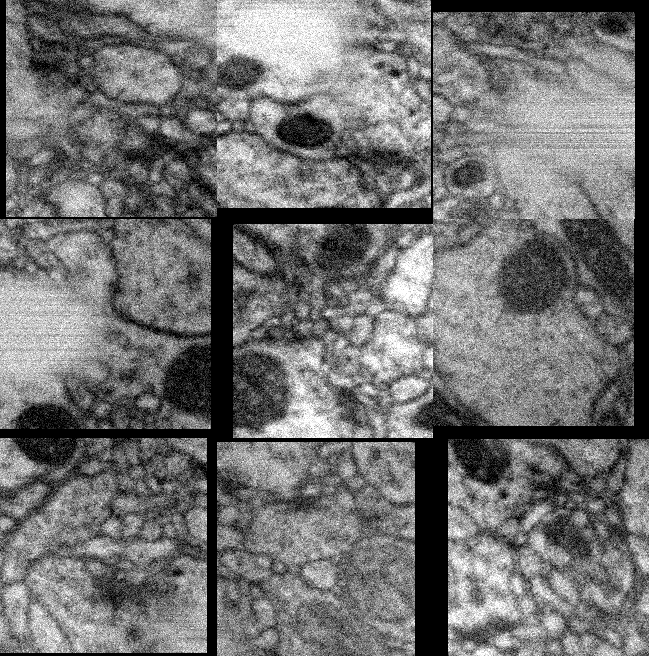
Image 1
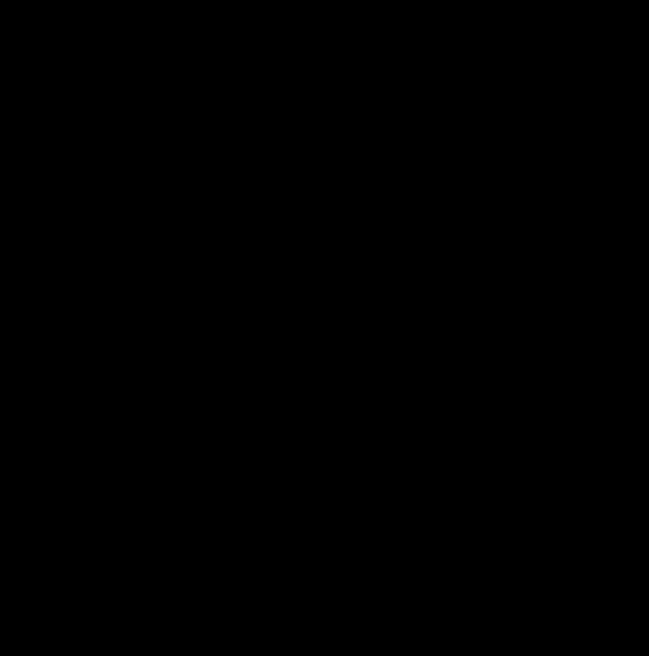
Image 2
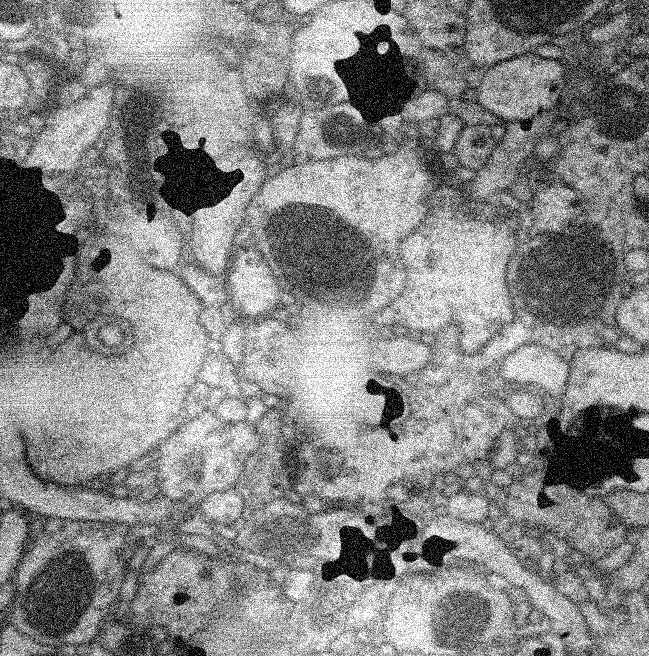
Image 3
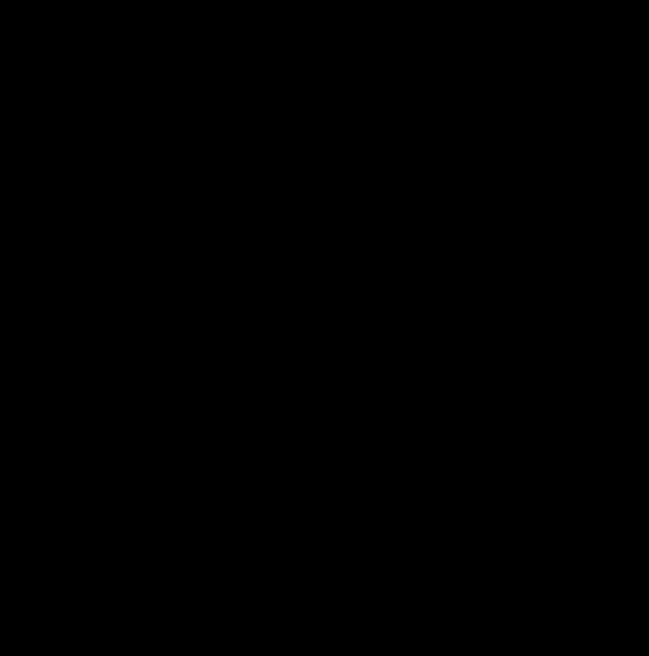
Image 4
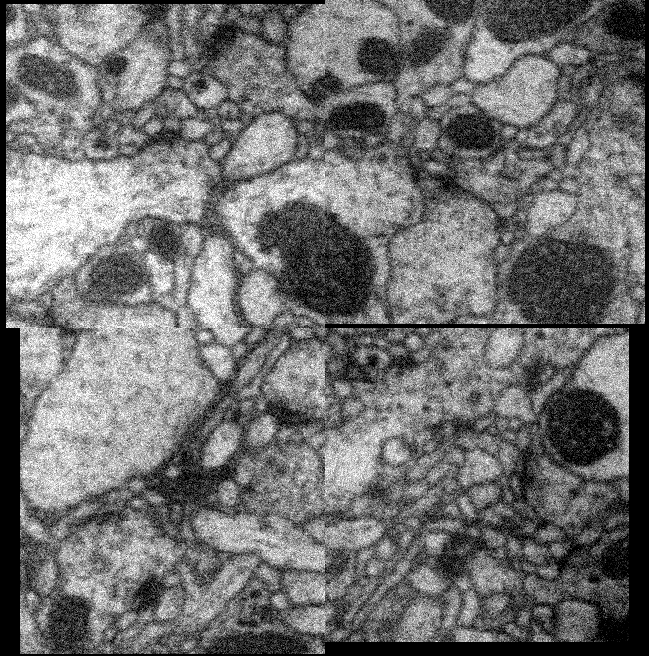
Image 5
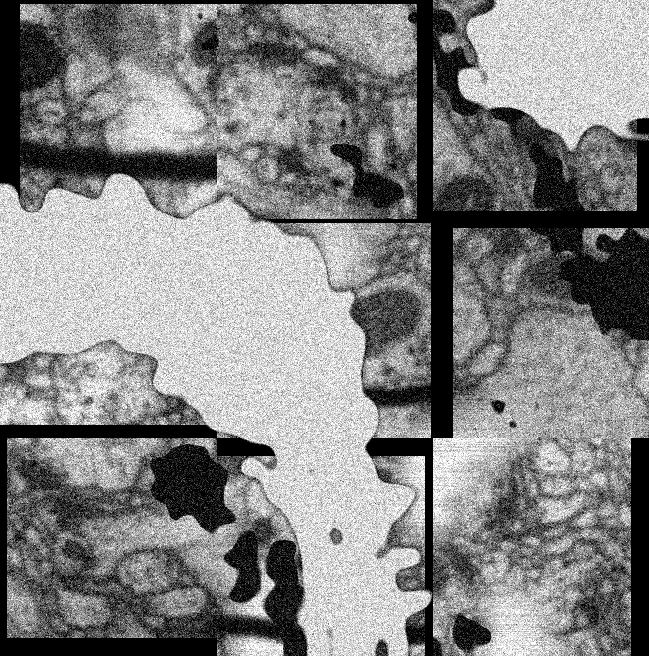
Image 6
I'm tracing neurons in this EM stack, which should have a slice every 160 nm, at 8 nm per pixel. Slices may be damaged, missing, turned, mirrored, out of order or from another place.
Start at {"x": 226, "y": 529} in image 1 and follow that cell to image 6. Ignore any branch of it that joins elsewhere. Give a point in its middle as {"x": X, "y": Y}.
{"x": 549, "y": 459}

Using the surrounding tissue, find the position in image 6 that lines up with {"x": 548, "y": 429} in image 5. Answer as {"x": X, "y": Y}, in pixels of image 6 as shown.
{"x": 499, "y": 206}

